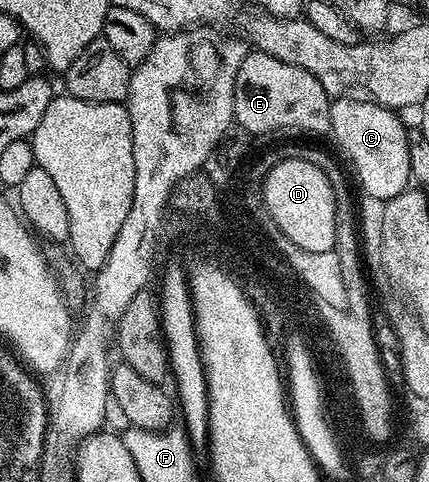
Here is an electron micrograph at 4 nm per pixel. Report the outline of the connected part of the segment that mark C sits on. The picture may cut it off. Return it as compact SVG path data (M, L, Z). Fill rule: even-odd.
M335 98L331 101L331 130L330 135L335 136L335 140L339 143L339 148L344 152L345 155L351 159L351 164L355 167L355 176L354 179L357 181L359 179L359 184L363 187L363 192L367 196L372 196L373 199L379 200L378 202L386 202L397 198L397 194L406 192L409 185L412 183L412 175L410 170L410 158L409 158L409 140L408 140L408 129L403 128L403 124L399 121L400 113L398 111L386 108L383 104L375 104L371 100L349 100L346 98Z

